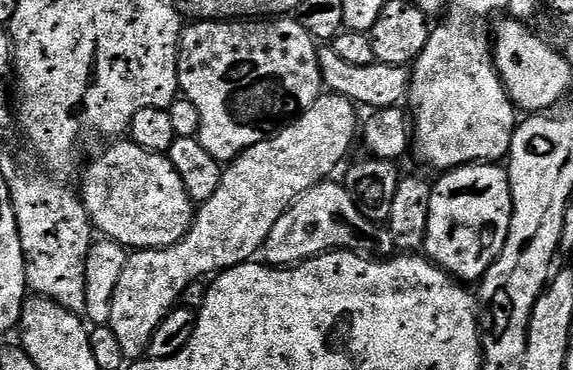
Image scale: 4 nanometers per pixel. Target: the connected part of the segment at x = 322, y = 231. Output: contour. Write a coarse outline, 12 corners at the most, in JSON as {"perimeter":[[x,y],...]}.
{"perimeter":[[323,180],[272,224],[265,265],[331,250],[395,253],[385,225],[362,216],[345,185]]}

